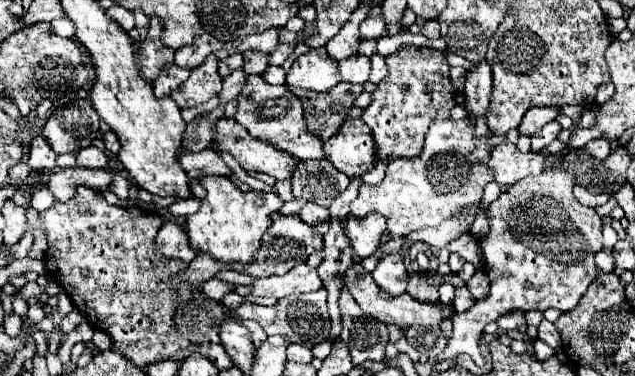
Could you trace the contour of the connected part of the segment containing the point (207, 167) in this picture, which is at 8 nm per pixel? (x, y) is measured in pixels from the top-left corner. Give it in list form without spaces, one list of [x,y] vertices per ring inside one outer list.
[[[205,149],[199,153],[183,153],[179,159],[181,159],[185,173],[193,179],[203,179],[207,175],[221,175],[221,177],[227,175],[229,177],[233,173],[215,149]]]

